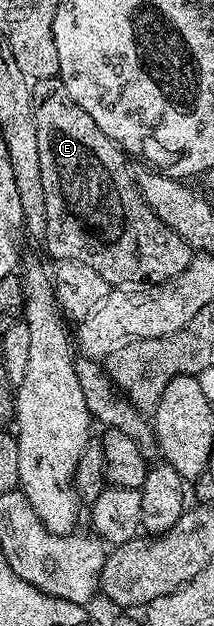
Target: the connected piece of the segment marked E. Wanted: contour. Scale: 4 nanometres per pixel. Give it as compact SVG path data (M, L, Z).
M57 76L39 80L33 85L36 146L40 150L40 178L44 182L46 207L46 252L51 261L75 260L92 266L104 282L112 286L138 286L143 282L164 283L182 273L192 257L192 249L180 234L176 234L148 206L138 189L135 173L126 169L127 153L123 152L76 102Z

